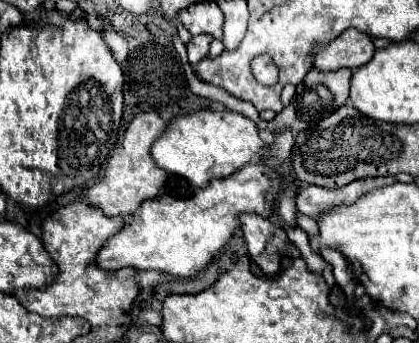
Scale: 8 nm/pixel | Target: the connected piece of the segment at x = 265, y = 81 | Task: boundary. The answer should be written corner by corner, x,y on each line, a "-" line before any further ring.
255,56
251,60
251,70
253,70
253,76
257,78
257,82
261,82
263,86
273,86
277,84
277,76
279,76
279,70
275,68
275,62
271,56

